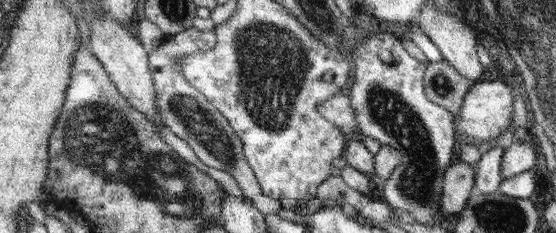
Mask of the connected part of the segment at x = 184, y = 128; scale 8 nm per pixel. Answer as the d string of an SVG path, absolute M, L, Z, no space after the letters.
M191 27L178 35L167 36L154 51L150 51L150 68L157 92L156 108L165 126L170 127L176 136L186 140L206 166L231 174L242 189L244 197L250 199L261 213L284 214L280 201L266 196L261 191L257 175L246 160L244 142L236 130L208 98L190 85L179 68L179 60L182 57L212 50L217 40L215 31L204 33Z

